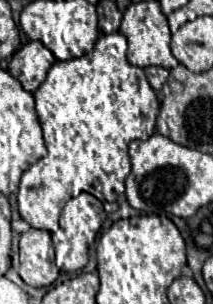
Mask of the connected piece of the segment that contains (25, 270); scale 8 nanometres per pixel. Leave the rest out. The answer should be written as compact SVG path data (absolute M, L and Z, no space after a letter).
M29 229L21 233L19 240L20 269L19 277L31 287L49 287L59 269L53 261L53 245L51 233Z

